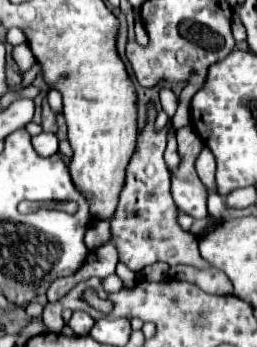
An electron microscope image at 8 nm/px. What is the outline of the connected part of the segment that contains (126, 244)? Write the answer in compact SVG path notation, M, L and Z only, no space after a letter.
M148 103L146 127L138 135L136 151L126 167L126 181L120 193L120 201L110 219L110 239L118 249L120 261L132 273L140 273L146 265L154 265L158 261L168 265L182 263L196 269L206 269L208 263L202 263L198 253L198 239L178 225L178 207L170 193L170 171L164 161L170 129L164 127L156 131L156 113L156 105Z

